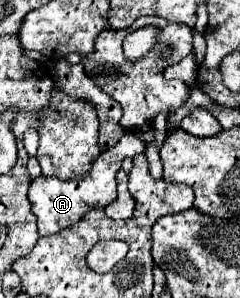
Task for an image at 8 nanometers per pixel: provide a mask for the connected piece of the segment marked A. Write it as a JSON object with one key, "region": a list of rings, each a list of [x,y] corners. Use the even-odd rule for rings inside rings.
{"region":[[[126,133],[116,147],[106,149],[100,153],[100,157],[92,163],[92,171],[84,179],[72,179],[72,181],[62,181],[58,177],[38,177],[32,181],[28,199],[32,203],[32,213],[38,219],[38,231],[40,235],[54,235],[64,227],[74,225],[80,221],[90,209],[104,209],[116,199],[116,173],[120,171],[120,163],[124,157],[134,157],[138,153],[146,151],[146,143],[138,139],[134,133]]]}

